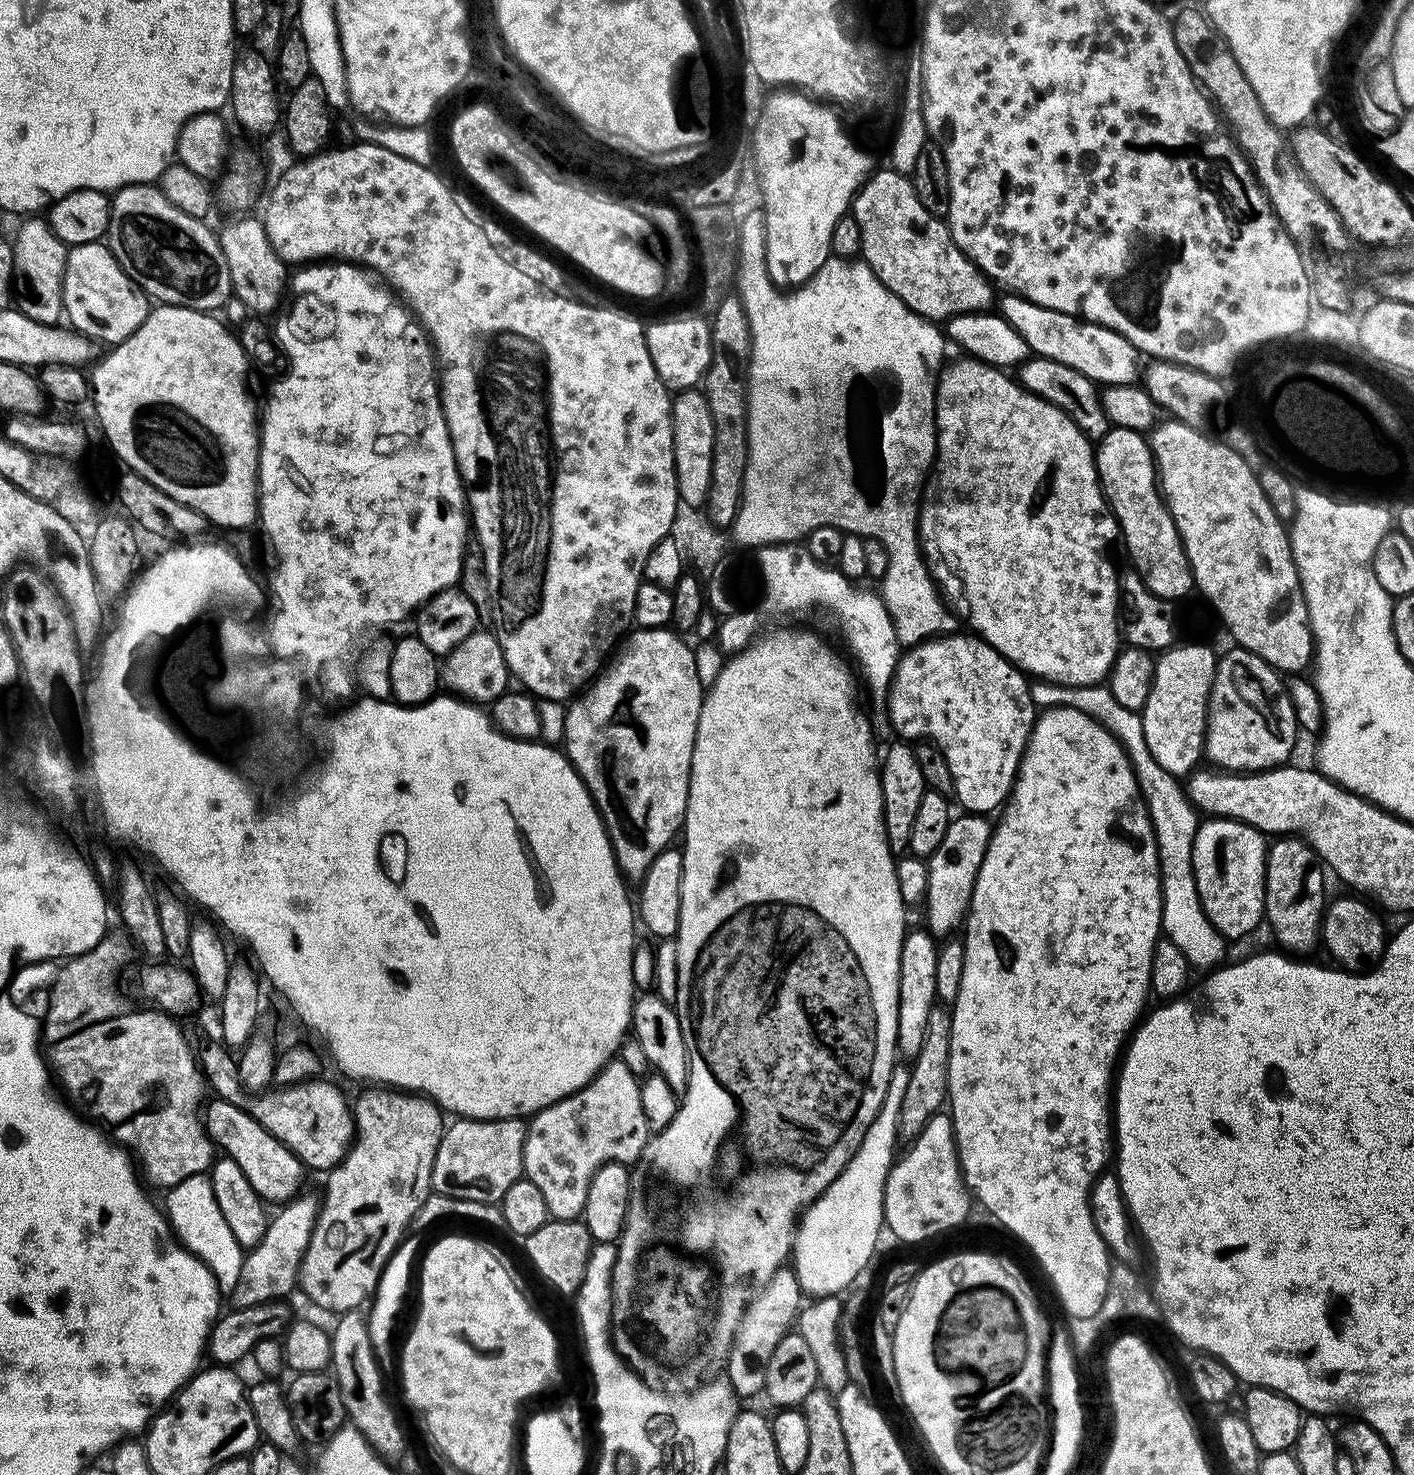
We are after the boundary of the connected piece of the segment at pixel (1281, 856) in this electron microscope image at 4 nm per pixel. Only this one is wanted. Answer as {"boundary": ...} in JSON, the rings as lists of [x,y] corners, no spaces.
{"boundary":[[[1281,837],[1267,849],[1264,890],[1264,915],[1266,924],[1272,927],[1281,949],[1288,954],[1308,952],[1322,936],[1322,921],[1326,915],[1324,900],[1324,876],[1312,866],[1315,852],[1297,837]]]}

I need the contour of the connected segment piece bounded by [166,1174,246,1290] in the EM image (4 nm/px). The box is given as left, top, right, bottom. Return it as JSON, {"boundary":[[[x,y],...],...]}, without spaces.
{"boundary":[[[204,1174],[191,1176],[171,1189],[167,1196],[166,1219],[176,1239],[216,1275],[216,1283],[221,1289],[231,1290],[238,1282],[238,1274],[244,1265],[246,1252],[235,1240],[234,1234],[222,1216],[215,1200],[211,1179]]]}

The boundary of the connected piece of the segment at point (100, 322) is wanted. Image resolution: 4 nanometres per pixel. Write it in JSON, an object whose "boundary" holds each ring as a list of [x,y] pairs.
{"boundary":[[[107,243],[74,244],[68,249],[64,271],[64,311],[75,331],[101,345],[115,346],[146,322],[150,297],[122,270]]]}

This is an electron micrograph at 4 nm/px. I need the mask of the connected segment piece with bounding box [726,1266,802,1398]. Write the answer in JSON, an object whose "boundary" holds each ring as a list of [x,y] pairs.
{"boundary":[[[781,1266],[775,1270],[770,1282],[763,1285],[757,1296],[747,1303],[737,1325],[734,1346],[731,1348],[726,1369],[729,1385],[739,1397],[744,1398],[763,1391],[769,1358],[773,1356],[778,1342],[795,1323],[802,1306],[800,1299],[802,1293],[795,1271],[791,1267]]]}

